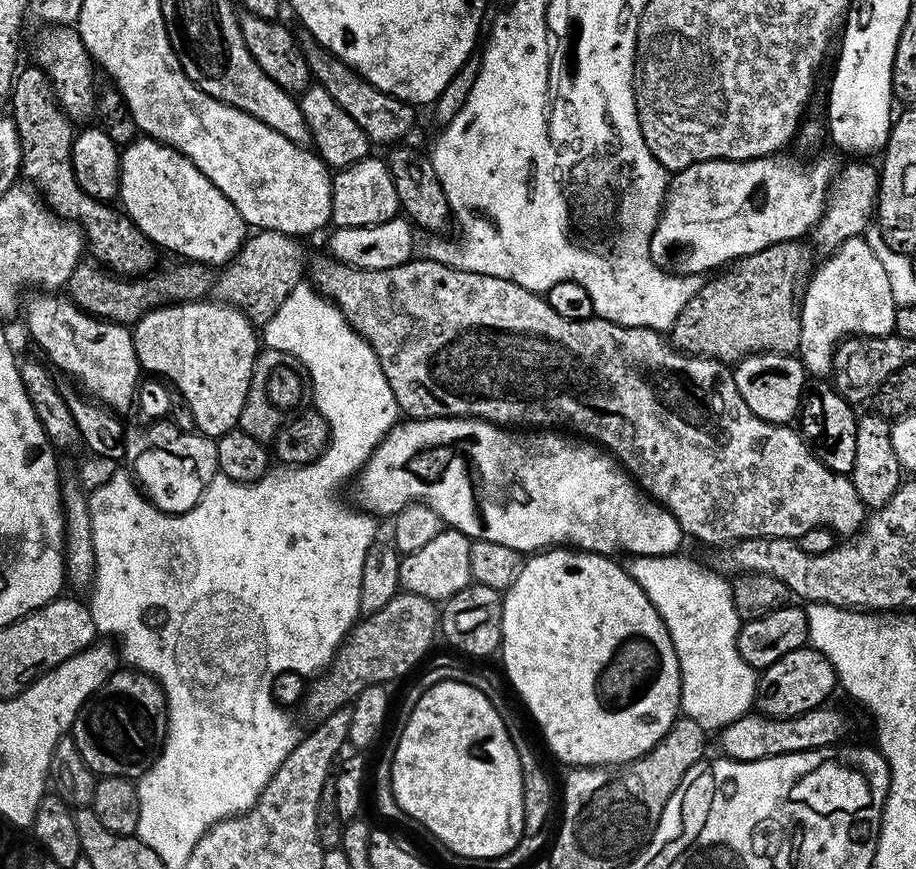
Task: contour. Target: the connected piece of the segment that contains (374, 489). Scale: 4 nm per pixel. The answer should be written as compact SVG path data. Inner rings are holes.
M443 416L429 420L408 418L403 422L396 423L386 433L375 451L372 452L372 456L363 468L360 469L355 477L355 484L357 500L355 500L355 503L365 513L375 514L377 517L388 516L387 518L392 518L408 504L425 504L440 515L441 521L447 527L457 528L462 534L466 534L469 540L473 542L478 540L498 542L502 546L510 546L514 550L518 550L521 554L535 554L553 546L567 546L573 550L599 552L601 554L628 552L629 557L671 556L681 551L680 540L685 539L684 532L672 515L661 504L654 503L652 497L645 494L640 485L630 478L629 473L622 470L616 457L605 451L603 447L597 446L587 439L577 438L572 434L561 434L556 430L513 430L511 427L491 424L488 420L482 420L475 416Z

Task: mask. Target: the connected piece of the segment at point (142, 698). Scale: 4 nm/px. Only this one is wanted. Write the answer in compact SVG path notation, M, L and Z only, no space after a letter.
M131 666L121 667L119 670L113 672L112 677L96 691L93 699L87 700L82 705L80 712L76 716L76 722L70 729L72 741L78 746L78 754L82 754L82 758L86 762L88 769L97 777L103 778L105 776L124 776L127 780L135 781L137 778L146 774L146 770L150 770L150 766L160 757L160 750L164 747L164 737L168 734L168 703L164 697L164 690L160 683L157 682L155 676L148 676L145 672L139 671Z

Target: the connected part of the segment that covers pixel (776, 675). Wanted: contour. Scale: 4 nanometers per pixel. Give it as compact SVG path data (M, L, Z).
M805 646L798 650L790 650L790 654L782 654L778 662L759 673L756 685L755 707L765 716L801 716L821 707L832 691L837 691L836 668L826 658L826 654L817 648Z

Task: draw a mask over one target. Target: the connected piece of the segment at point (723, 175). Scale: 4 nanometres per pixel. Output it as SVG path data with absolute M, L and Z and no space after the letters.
M788 154L759 156L753 160L707 160L675 173L668 181L661 214L651 238L652 257L662 260L666 248L682 244L687 248L681 269L689 274L706 274L723 269L744 256L758 254L758 250L766 250L778 242L800 240L807 232L809 235L824 213L828 189L832 187L838 164L828 156L820 156L804 165L802 161L784 155Z

